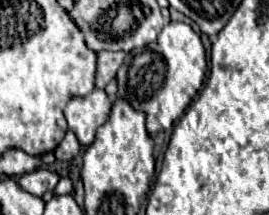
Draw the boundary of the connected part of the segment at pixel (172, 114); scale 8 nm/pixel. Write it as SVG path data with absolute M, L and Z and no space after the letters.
M171 21L159 33L155 45L135 49L129 55L131 61L123 61L117 73L119 97L125 99L135 111L145 113L147 133L149 137L155 137L159 131L169 131L173 127L173 123L185 113L185 109L201 89L207 71L205 47L189 25Z

